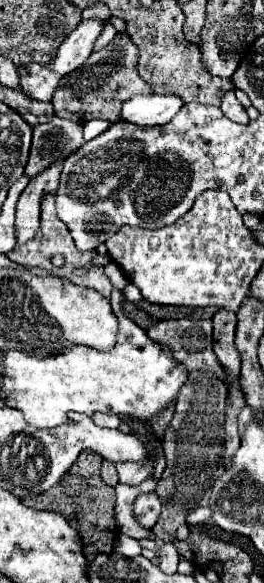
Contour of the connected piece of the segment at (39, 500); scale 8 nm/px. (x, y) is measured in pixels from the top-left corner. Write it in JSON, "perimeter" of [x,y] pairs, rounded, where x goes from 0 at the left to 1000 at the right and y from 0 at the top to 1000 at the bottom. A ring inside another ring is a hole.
{"perimeter":[[[318,774],[288,798],[273,798],[265,811],[227,822],[212,835],[197,835],[182,846],[159,846],[144,852],[91,852],[83,863],[106,870],[129,870],[144,877],[212,877],[265,894],[265,901],[303,914],[318,931],[318,949],[333,959],[356,959],[364,949],[424,949],[432,928],[439,928],[439,897],[432,897],[432,835],[402,832],[379,818],[379,794],[386,784],[348,774]]]}

